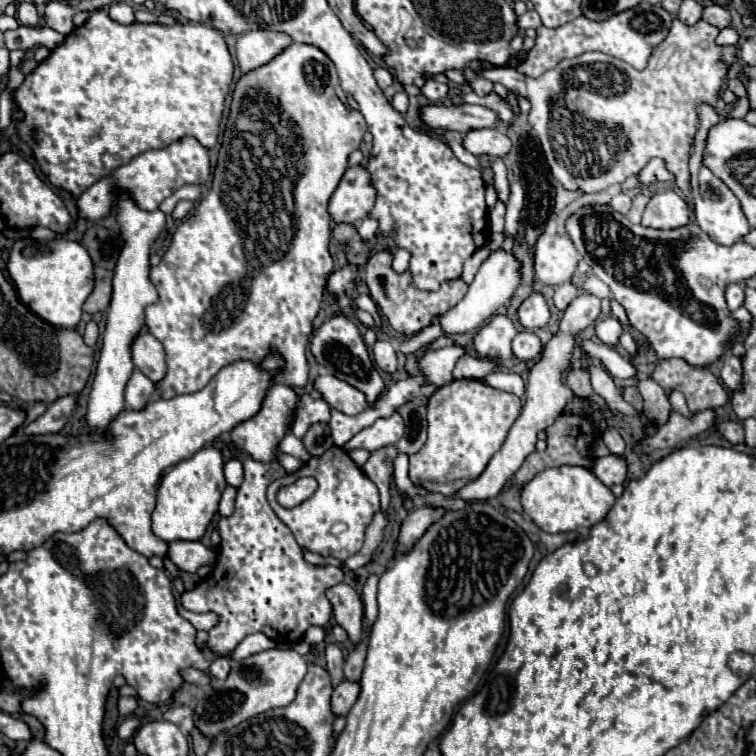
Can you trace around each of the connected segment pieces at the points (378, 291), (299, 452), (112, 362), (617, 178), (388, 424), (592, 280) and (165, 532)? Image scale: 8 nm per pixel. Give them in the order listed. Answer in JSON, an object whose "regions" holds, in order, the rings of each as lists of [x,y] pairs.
{"regions":[[[[387,249],[377,251],[365,265],[365,283],[369,287],[371,299],[375,301],[379,311],[387,317],[389,325],[397,333],[403,333],[403,335],[415,335],[421,329],[429,327],[435,317],[441,317],[449,309],[453,309],[461,301],[461,297],[465,297],[465,289],[469,287],[461,277],[457,277],[453,281],[443,281],[437,291],[417,289],[413,285],[413,275],[409,273],[409,269],[403,273],[395,273],[391,263],[393,263],[391,251],[387,251]]],[[[287,433],[283,437],[283,441],[277,445],[277,451],[293,455],[293,457],[297,457],[301,461],[307,461],[307,457],[309,457],[307,451],[305,451],[305,447],[303,447],[303,443],[301,443],[301,439],[297,439],[293,433]]],[[[119,195],[117,199],[117,223],[121,225],[121,239],[125,241],[117,267],[113,277],[113,297],[107,311],[107,327],[103,333],[103,347],[101,357],[97,363],[95,383],[89,395],[89,407],[87,407],[87,421],[95,429],[105,429],[109,421],[123,411],[125,399],[123,389],[125,383],[133,371],[131,351],[129,345],[135,339],[135,335],[141,331],[143,325],[143,309],[149,303],[157,301],[157,291],[153,283],[149,281],[149,249],[161,229],[165,227],[165,213],[163,211],[141,211],[129,195]]],[[[673,19],[669,35],[651,53],[649,63],[643,71],[637,71],[611,55],[591,51],[575,59],[563,59],[555,69],[543,73],[537,79],[525,77],[513,67],[491,67],[483,69],[481,75],[489,81],[497,81],[507,89],[517,91],[531,103],[529,123],[537,131],[547,165],[551,167],[553,177],[563,185],[563,189],[583,193],[605,191],[607,187],[619,185],[627,177],[637,175],[653,157],[661,157],[669,173],[673,173],[675,185],[681,189],[689,209],[693,209],[687,161],[699,125],[697,105],[701,105],[701,101],[709,101],[709,105],[713,107],[717,105],[719,89],[737,59],[735,47],[715,43],[717,33],[719,29],[705,21],[685,25],[683,21]]],[[[393,413],[391,417],[379,417],[371,427],[365,427],[361,433],[357,433],[343,449],[361,447],[367,451],[375,451],[379,447],[391,445],[403,437],[403,419],[399,413]]],[[[587,277],[585,279],[585,283],[583,283],[583,289],[587,291],[587,293],[593,293],[595,297],[599,297],[599,299],[605,299],[605,297],[609,297],[609,287],[601,281],[601,279],[597,279],[597,277]]],[[[203,447],[189,461],[181,461],[163,475],[157,489],[157,505],[153,511],[153,533],[163,541],[189,539],[197,541],[203,537],[211,517],[217,513],[219,499],[227,487],[223,479],[223,457],[215,447]]]]}

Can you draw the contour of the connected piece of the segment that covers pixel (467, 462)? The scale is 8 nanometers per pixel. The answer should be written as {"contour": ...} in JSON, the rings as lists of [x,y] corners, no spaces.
{"contour":[[[453,379],[429,397],[429,439],[419,453],[409,457],[409,477],[431,493],[453,495],[465,483],[477,479],[493,453],[503,445],[513,421],[521,413],[521,399],[495,389],[479,379]]]}

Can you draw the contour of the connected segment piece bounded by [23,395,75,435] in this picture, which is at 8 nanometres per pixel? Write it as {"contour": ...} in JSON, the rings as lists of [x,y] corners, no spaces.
{"contour":[[[59,397],[57,401],[53,401],[47,411],[37,417],[35,421],[31,421],[29,425],[23,427],[25,435],[43,435],[43,433],[57,433],[65,427],[65,423],[69,421],[71,413],[73,413],[73,405],[75,405],[75,397]]]}

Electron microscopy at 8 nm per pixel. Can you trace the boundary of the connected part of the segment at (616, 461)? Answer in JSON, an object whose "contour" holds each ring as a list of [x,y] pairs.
{"contour":[[[621,455],[597,457],[593,465],[593,473],[609,487],[615,483],[623,483],[627,477],[627,461]]]}

